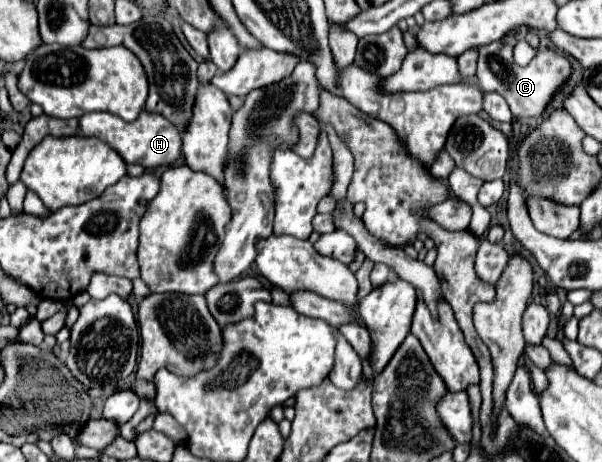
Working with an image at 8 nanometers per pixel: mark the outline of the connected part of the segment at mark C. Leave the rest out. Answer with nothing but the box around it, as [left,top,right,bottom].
[476,41,572,117]

